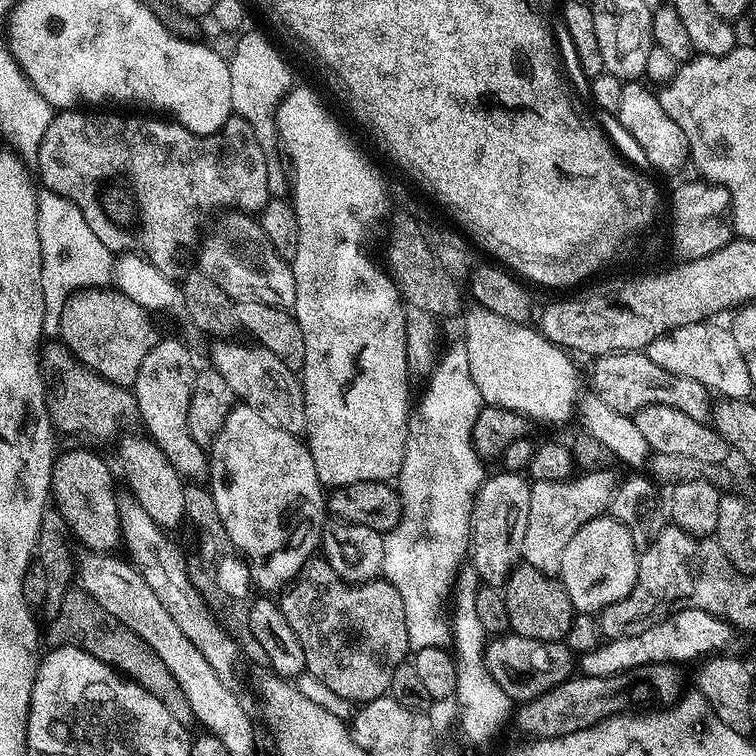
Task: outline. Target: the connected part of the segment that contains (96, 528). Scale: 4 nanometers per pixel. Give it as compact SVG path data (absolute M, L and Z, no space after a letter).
M76 448L73 452L61 451L52 463L50 500L60 517L66 522L69 533L76 536L91 552L111 553L121 543L118 494L112 486L112 472L100 456Z

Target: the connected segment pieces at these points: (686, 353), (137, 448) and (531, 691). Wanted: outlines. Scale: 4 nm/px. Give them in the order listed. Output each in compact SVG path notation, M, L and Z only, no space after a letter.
M705 322L678 326L664 336L659 336L646 350L650 361L656 362L662 370L676 376L685 376L694 382L700 382L709 393L719 394L730 400L743 400L753 394L754 382L750 378L750 370L738 350L738 342L734 342L731 331L720 322Z
M147 434L140 436L119 437L120 440L120 468L124 471L124 480L128 483L127 491L158 522L165 530L172 530L179 520L185 519L184 515L184 490L185 481L170 466L166 454L152 441L152 437Z
M504 634L493 640L496 641L493 644L491 641L486 648L488 672L514 702L538 698L572 679L574 675L574 653L567 643L547 644L515 634Z

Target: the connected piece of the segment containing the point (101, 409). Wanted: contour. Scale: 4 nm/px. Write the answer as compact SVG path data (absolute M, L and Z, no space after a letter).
M63 342L43 345L40 371L44 374L48 391L48 413L57 433L85 432L88 436L115 437L121 431L120 423L127 416L137 415L136 398L129 389L102 378L93 368L85 366Z

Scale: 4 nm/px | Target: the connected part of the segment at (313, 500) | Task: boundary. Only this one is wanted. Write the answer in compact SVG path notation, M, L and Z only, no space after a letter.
M237 403L210 449L210 463L208 465L207 479L212 480L210 491L214 498L214 506L218 506L218 518L222 518L222 526L226 526L226 534L230 542L236 547L237 552L244 557L248 571L252 574L253 585L257 589L265 588L265 593L272 594L275 588L284 590L289 587L300 576L310 560L317 555L322 544L322 537L326 527L326 492L322 487L318 474L314 470L314 458L310 458L310 450L307 443L297 433L278 430L278 426L270 426L266 418L261 418L253 408L245 404Z

